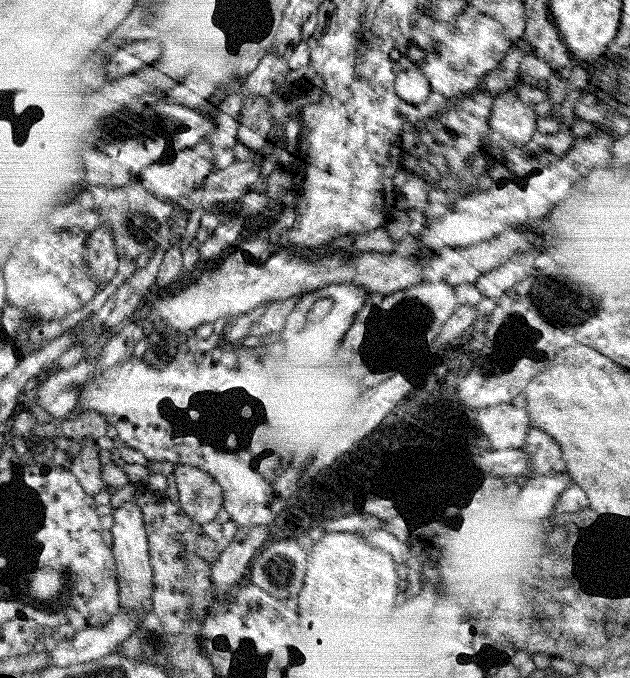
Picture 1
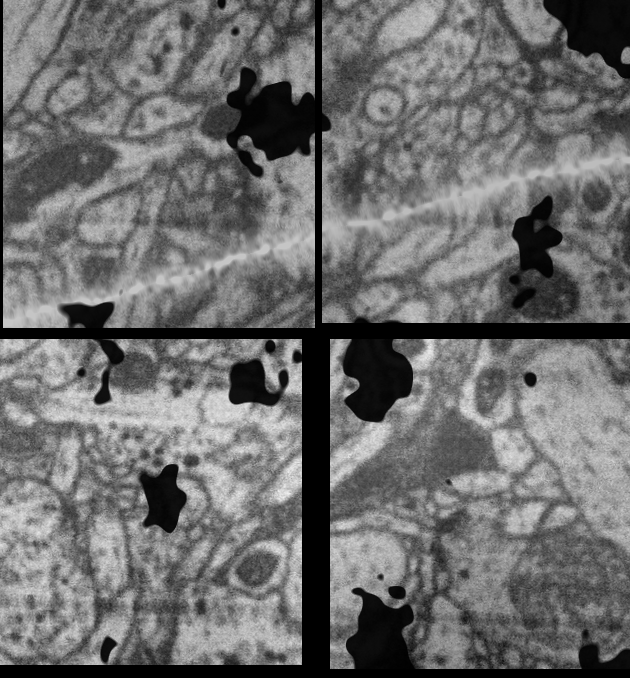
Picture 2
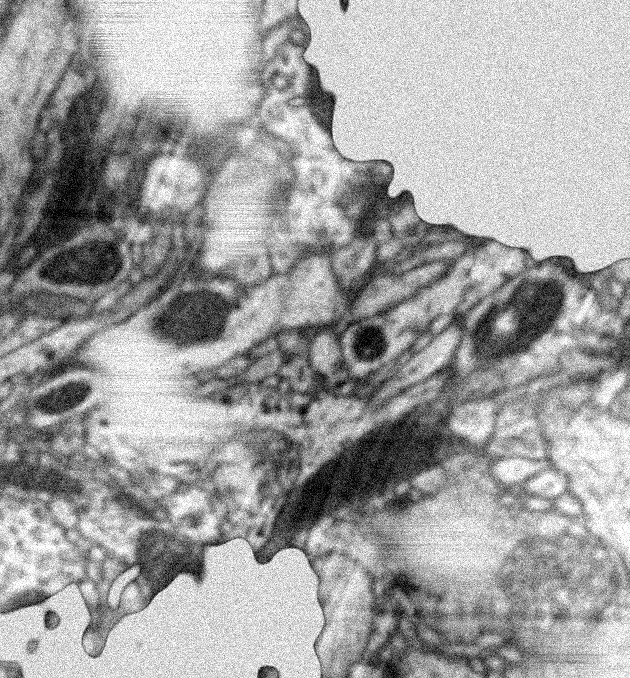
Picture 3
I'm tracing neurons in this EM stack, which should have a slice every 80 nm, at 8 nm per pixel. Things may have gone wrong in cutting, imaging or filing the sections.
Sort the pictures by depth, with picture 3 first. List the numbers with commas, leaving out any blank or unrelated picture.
3, 1, 2

